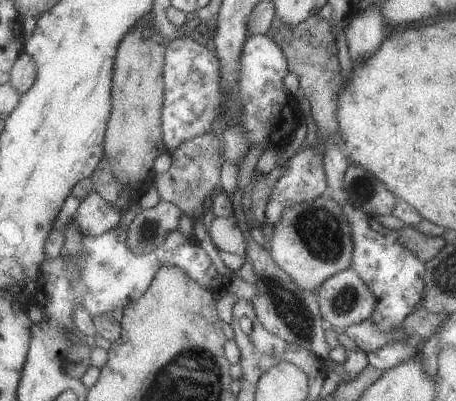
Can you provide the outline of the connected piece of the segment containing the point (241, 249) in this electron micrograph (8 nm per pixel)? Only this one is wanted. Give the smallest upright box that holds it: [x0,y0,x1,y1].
[210,216,250,261]

